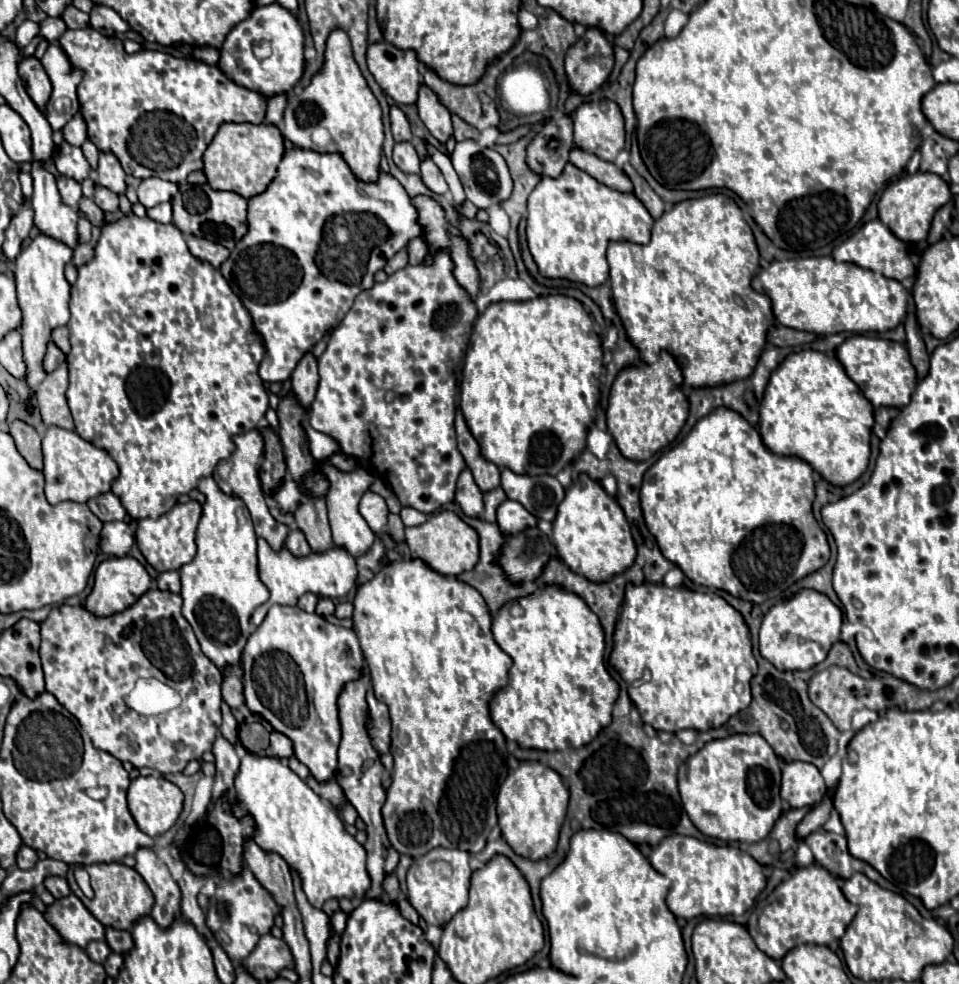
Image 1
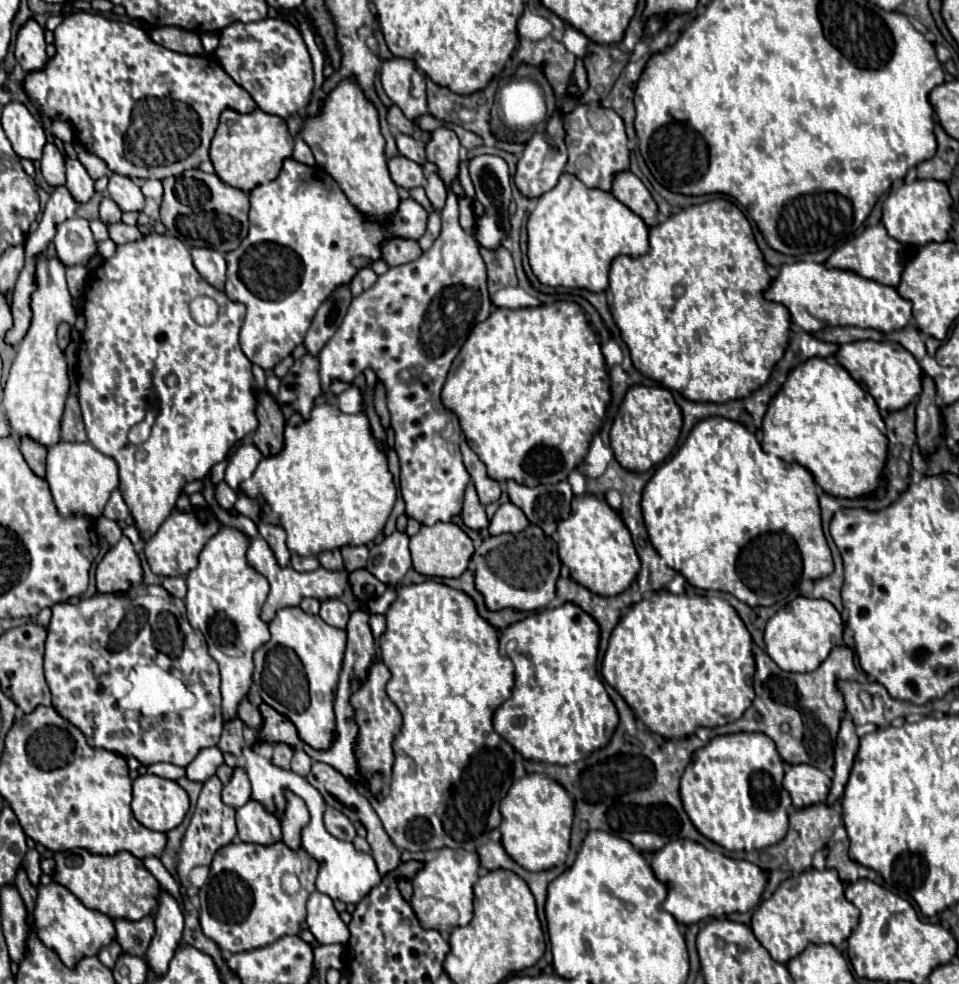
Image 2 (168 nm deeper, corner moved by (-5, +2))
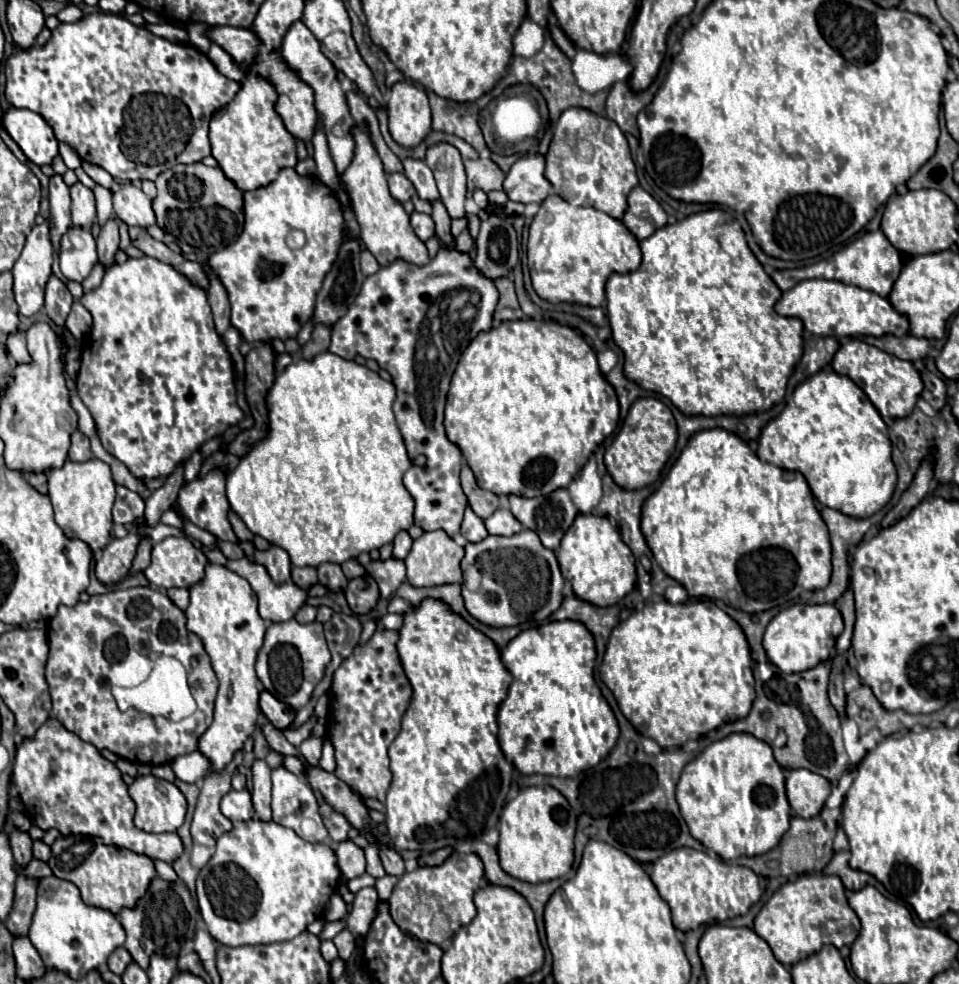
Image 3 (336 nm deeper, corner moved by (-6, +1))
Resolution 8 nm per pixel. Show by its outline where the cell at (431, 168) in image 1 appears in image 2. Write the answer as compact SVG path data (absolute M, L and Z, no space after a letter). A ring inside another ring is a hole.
M429 174L427 176L427 184L425 184L425 192L429 202L433 204L435 212L441 212L445 206L445 198L447 198L447 188L443 186L443 180L437 174Z

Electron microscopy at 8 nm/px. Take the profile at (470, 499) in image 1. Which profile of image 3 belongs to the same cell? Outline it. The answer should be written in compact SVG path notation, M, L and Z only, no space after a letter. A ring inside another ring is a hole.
M466 507L466 513L464 513L462 533L464 533L464 537L466 537L468 541L472 541L472 543L488 537L488 531L486 531L486 527L484 527L484 521L482 521L470 507Z

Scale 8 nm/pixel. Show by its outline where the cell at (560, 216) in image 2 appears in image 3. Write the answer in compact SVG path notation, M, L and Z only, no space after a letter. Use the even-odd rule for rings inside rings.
M556 193L542 201L530 225L526 253L532 285L540 297L550 303L572 301L590 307L602 305L606 297L604 285L610 273L636 271L642 263L640 243L620 219L612 219L594 207L568 203Z

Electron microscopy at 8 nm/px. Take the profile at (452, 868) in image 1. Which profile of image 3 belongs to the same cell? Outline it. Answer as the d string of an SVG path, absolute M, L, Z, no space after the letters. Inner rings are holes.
M454 851L438 867L418 867L416 871L404 873L394 887L390 901L390 913L396 925L414 935L420 941L430 941L444 945L454 933L468 925L476 915L476 905L472 901L476 889L484 877L484 865L476 853Z

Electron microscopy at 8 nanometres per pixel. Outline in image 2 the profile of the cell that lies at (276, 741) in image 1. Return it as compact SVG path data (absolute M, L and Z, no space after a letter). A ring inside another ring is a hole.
M265 702L259 706L259 710L263 714L263 722L265 722L263 730L259 732L261 740L267 740L267 742L285 742L285 744L289 744L293 748L299 744L299 736L297 736L295 726L283 714L273 710Z

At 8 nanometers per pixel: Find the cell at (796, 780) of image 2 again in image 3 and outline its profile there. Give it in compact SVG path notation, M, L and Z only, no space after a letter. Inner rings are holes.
M796 769L786 773L786 793L792 813L798 817L814 817L824 807L830 793L830 781L808 769Z

